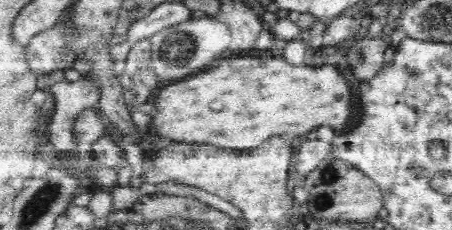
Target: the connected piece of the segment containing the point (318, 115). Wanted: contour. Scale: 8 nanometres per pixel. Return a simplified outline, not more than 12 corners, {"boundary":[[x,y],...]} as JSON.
{"boundary":[[231,59],[163,85],[156,137],[253,149],[351,119],[333,65]]}

